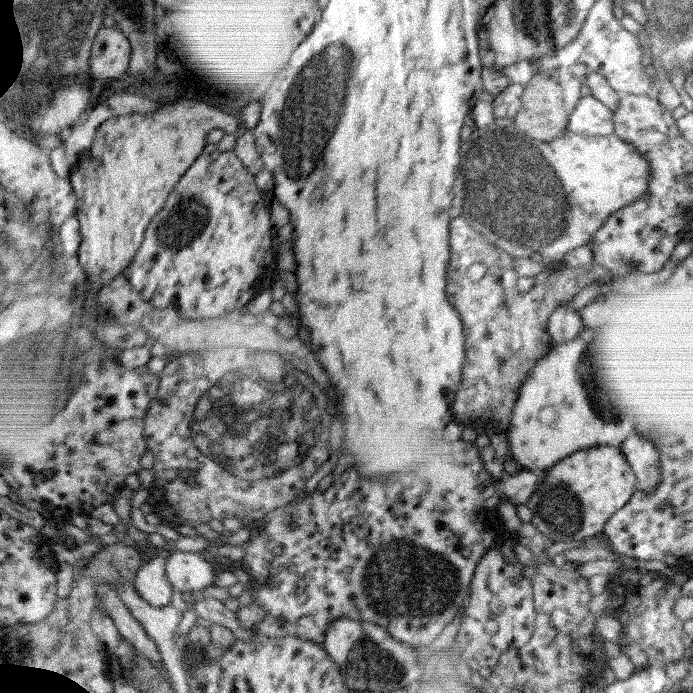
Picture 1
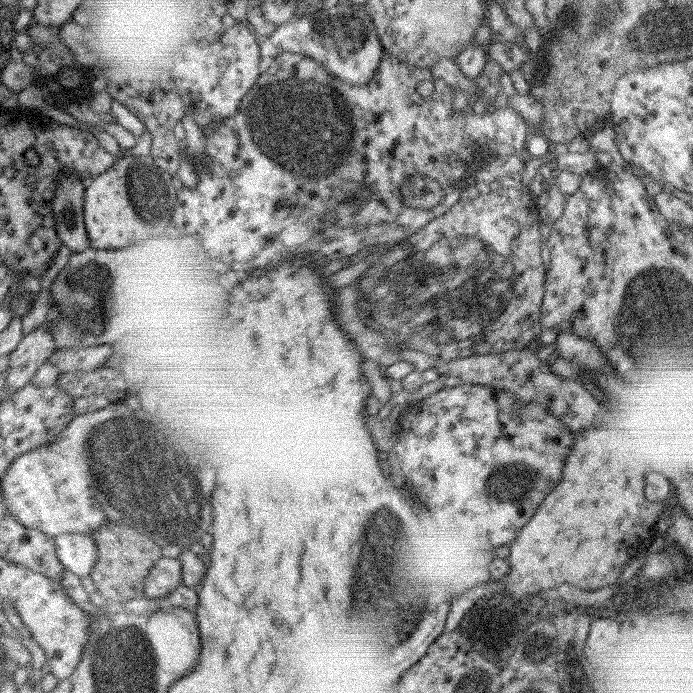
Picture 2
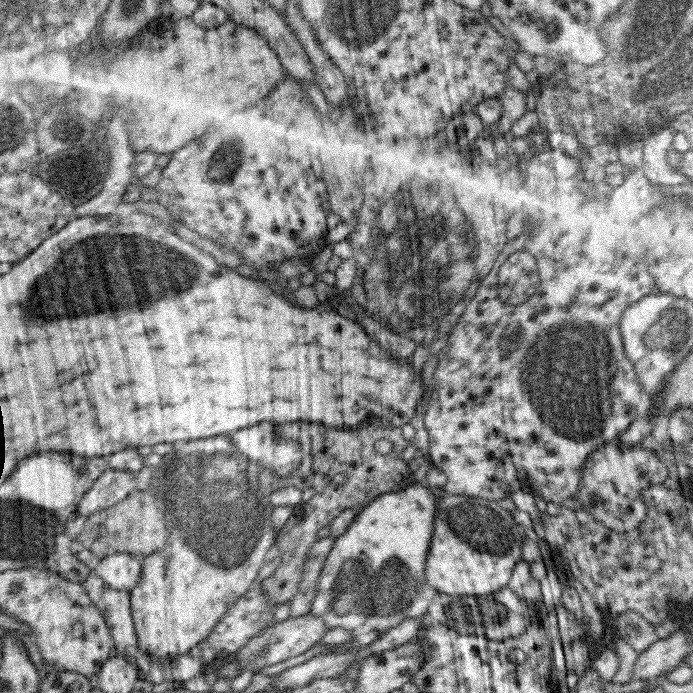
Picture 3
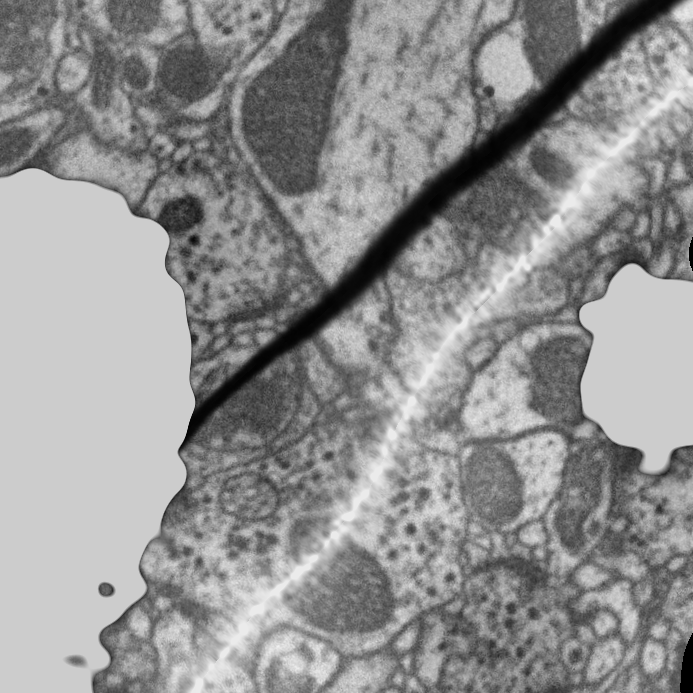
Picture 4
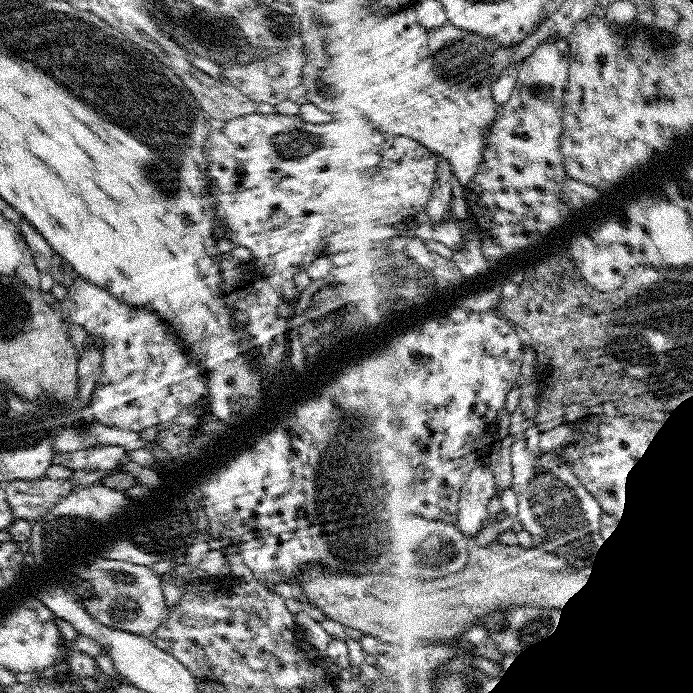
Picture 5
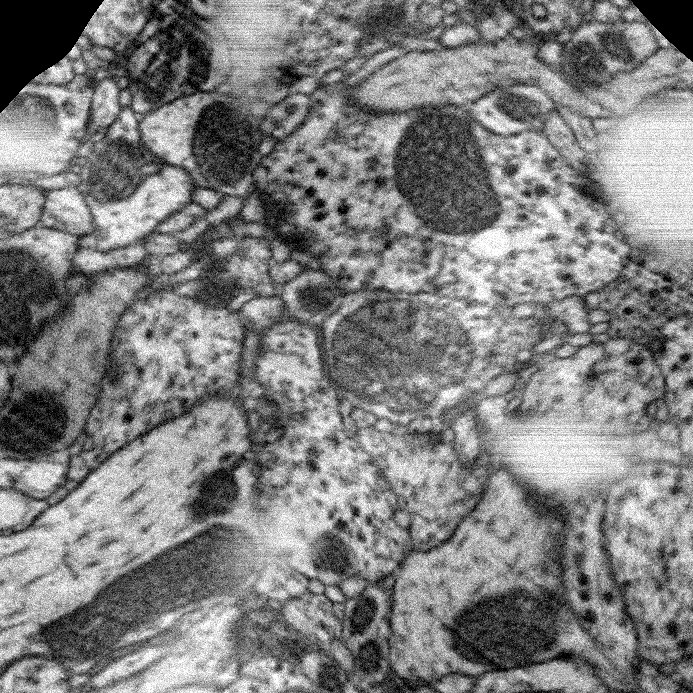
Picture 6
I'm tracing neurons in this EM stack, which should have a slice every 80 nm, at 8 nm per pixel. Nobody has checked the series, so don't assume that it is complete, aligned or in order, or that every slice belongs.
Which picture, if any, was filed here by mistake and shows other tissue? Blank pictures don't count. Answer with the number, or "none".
none

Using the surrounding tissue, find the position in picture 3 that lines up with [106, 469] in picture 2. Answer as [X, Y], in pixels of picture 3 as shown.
[211, 536]

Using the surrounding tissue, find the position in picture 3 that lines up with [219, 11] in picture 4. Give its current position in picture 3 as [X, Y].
[5, 212]

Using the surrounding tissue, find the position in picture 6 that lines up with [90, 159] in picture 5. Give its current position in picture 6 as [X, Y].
[167, 511]

